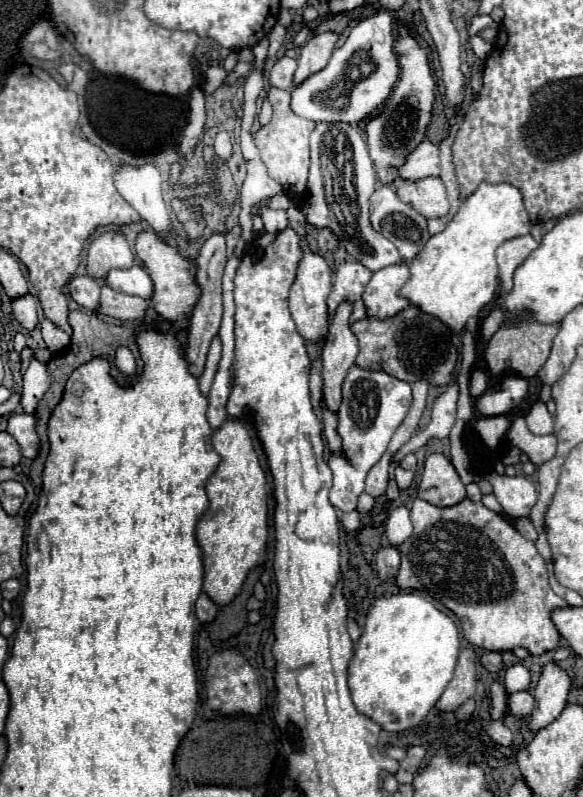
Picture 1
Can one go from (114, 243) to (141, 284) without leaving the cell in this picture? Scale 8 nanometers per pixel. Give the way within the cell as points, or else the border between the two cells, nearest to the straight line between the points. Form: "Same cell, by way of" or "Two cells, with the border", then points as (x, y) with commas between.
Two cells, with the border (102, 281), (107, 276), (107, 273), (110, 270), (128, 269), (136, 264)

